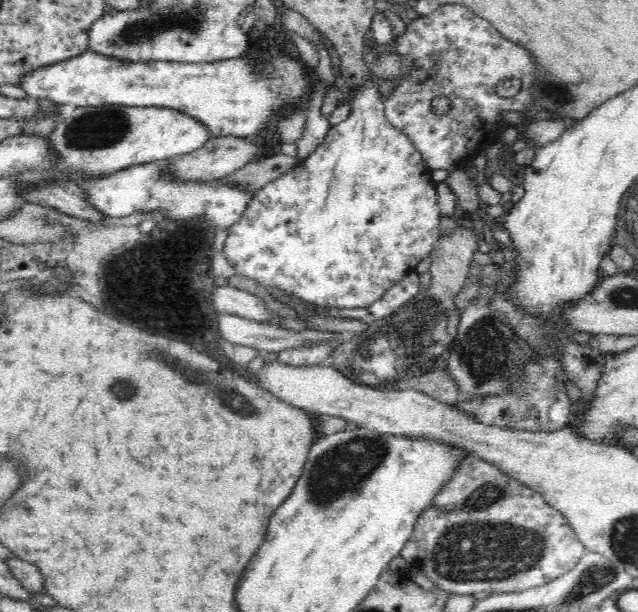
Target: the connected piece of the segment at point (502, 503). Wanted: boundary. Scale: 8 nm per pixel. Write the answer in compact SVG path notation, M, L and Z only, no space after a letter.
M470 456L460 460L451 480L441 487L432 498L432 506L417 519L412 539L419 547L414 564L451 595L518 594L544 586L572 570L586 552L567 519L544 500L543 494L523 486L493 464Z

